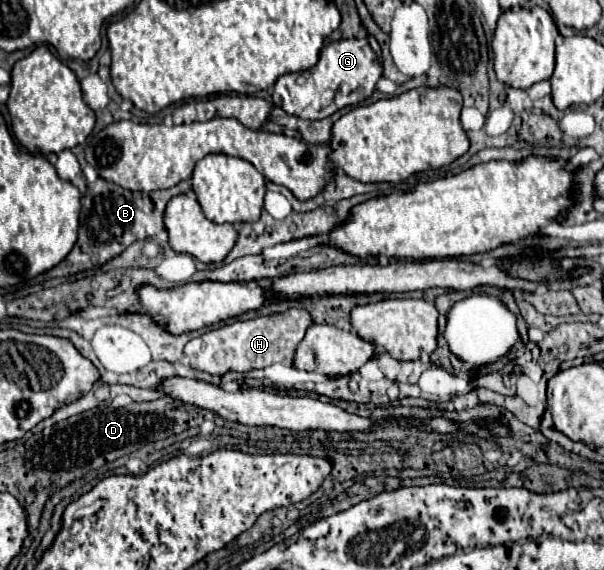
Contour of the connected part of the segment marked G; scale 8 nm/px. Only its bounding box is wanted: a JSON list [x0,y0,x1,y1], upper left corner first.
[275,35,383,119]

